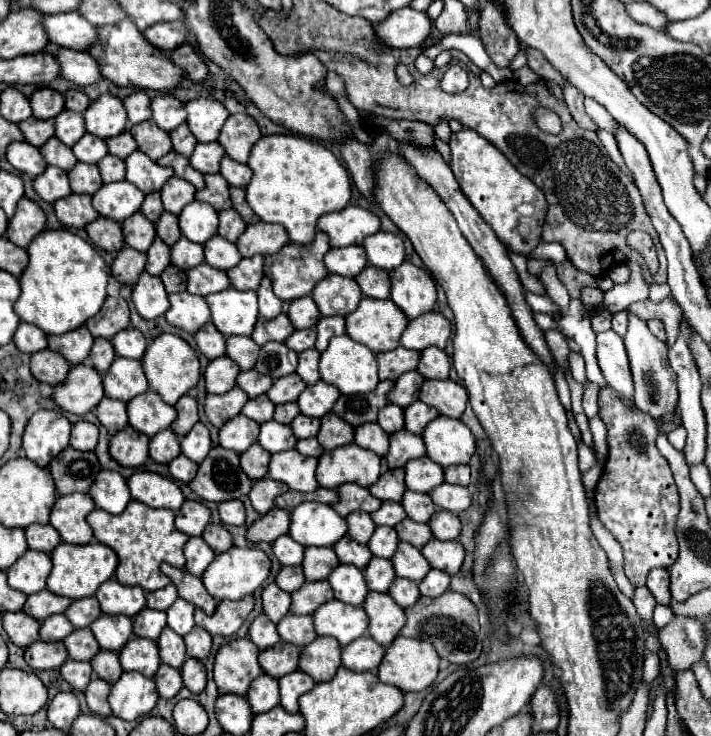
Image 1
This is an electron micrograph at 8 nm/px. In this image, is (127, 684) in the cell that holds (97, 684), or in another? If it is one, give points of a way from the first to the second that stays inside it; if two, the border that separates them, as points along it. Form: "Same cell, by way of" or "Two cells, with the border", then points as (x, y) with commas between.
Two cells, with the border (112, 685), (108, 697), (109, 704), (111, 705), (112, 715)

